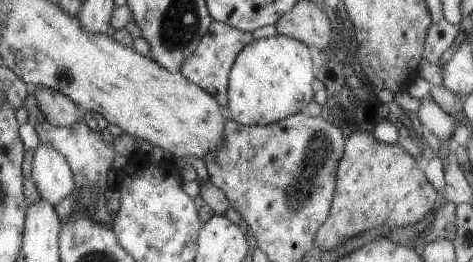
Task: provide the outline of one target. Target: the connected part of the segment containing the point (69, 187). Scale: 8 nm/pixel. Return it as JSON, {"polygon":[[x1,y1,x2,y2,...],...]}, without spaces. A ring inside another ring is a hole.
{"polygon":[[38,143,34,153,32,181,34,181,40,195,50,200,56,208,65,197,68,197,71,192,75,191,75,175,71,165,62,152,49,144]]}

